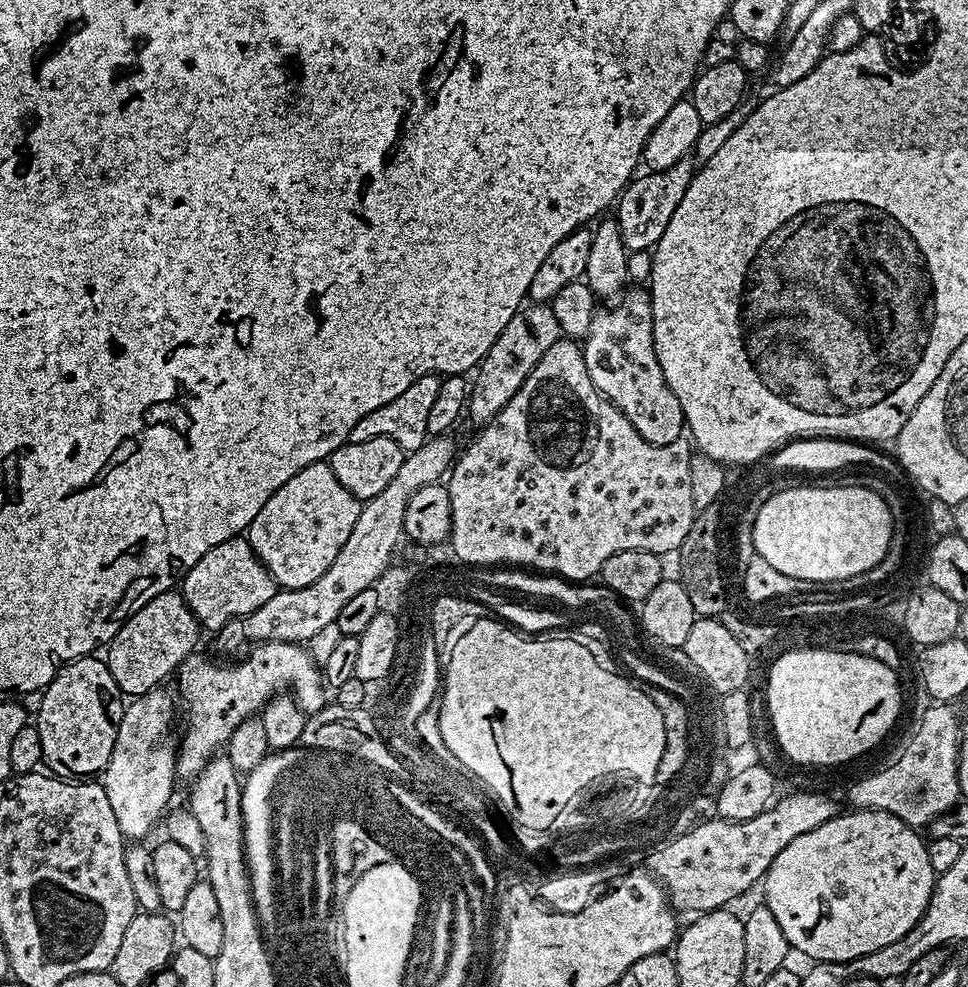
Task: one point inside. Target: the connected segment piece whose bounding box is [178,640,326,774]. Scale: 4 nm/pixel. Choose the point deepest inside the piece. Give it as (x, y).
(216, 698)

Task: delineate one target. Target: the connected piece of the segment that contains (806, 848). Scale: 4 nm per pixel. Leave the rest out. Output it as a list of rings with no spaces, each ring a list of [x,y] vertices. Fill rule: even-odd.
[[[876,808],[848,810],[832,820],[822,822],[814,830],[794,838],[790,846],[774,858],[762,881],[763,903],[774,914],[775,921],[786,934],[789,949],[809,956],[809,961],[853,960],[862,954],[882,950],[890,942],[913,928],[922,918],[932,897],[934,873],[928,857],[925,837],[902,818]]]

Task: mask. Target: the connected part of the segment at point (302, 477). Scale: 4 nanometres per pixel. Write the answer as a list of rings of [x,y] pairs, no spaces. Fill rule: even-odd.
[[[328,463],[311,464],[298,470],[298,474],[294,474],[294,478],[283,484],[266,502],[266,506],[258,510],[255,518],[248,523],[246,539],[281,589],[310,586],[310,582],[318,582],[318,578],[330,570],[334,558],[338,558],[338,550],[342,550],[346,538],[350,538],[350,530],[354,530],[354,522],[358,522],[361,507],[361,501],[350,494],[338,478],[334,478],[334,470]]]

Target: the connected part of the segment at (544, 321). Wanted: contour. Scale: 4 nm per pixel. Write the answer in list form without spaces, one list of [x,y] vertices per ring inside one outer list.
[[[532,302],[521,307],[520,311],[514,314],[514,318],[506,322],[502,334],[494,338],[494,346],[490,346],[490,350],[480,359],[475,369],[466,405],[467,419],[472,419],[476,426],[490,423],[502,410],[502,406],[506,406],[506,402],[510,402],[510,398],[518,394],[530,370],[538,366],[538,358],[542,358],[542,354],[546,354],[546,350],[550,350],[550,346],[554,346],[554,342],[561,339],[558,318],[554,318],[552,309],[547,303]]]

